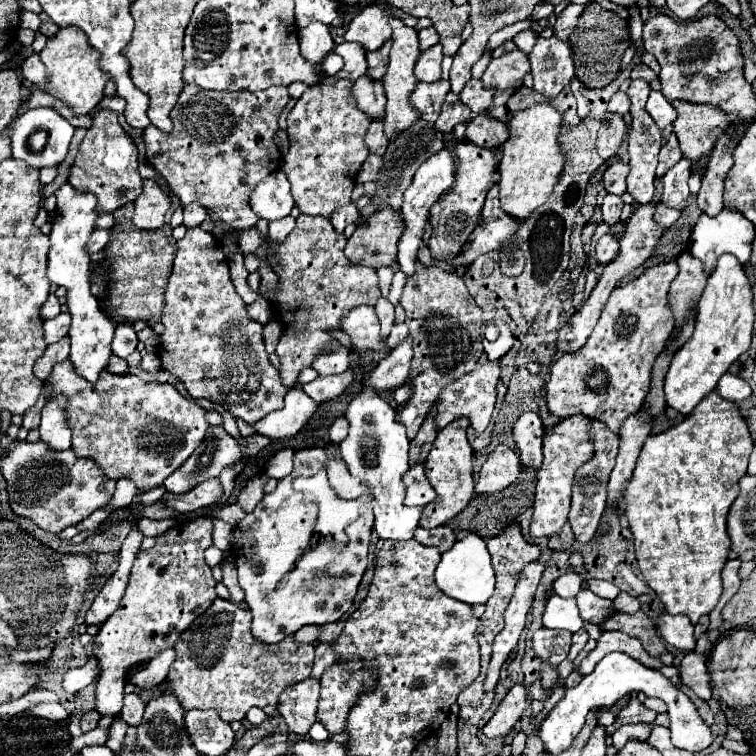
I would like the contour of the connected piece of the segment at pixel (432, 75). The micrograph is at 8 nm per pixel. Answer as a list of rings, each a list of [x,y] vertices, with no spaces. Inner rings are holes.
[[[440,43],[434,45],[434,47],[430,47],[430,49],[426,49],[420,55],[418,63],[416,63],[416,69],[414,69],[416,77],[420,81],[426,81],[426,83],[438,81],[442,77],[442,71],[440,71],[442,59],[444,59],[444,53],[442,53],[442,45]]]

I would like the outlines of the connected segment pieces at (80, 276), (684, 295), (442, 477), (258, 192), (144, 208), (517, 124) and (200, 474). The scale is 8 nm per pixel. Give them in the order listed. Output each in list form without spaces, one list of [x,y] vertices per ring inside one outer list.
[[[62,185],[56,191],[58,199],[58,211],[60,219],[52,223],[50,233],[50,253],[48,253],[48,279],[56,285],[62,285],[68,289],[68,311],[72,315],[72,327],[70,327],[70,361],[80,377],[84,377],[90,383],[96,383],[100,379],[100,373],[108,369],[108,361],[112,357],[112,335],[116,323],[100,309],[100,301],[90,293],[90,253],[86,249],[90,235],[96,227],[96,195],[76,191],[72,185]]]
[[[684,251],[676,259],[680,265],[680,273],[670,289],[670,305],[676,317],[676,323],[682,323],[688,315],[688,309],[696,309],[698,299],[706,285],[706,273],[702,269],[702,261],[694,259],[689,251]]]
[[[456,419],[454,423],[446,425],[432,445],[432,451],[426,461],[426,477],[430,485],[436,491],[436,501],[426,505],[420,515],[420,527],[422,529],[434,529],[456,517],[474,497],[474,479],[472,479],[472,447],[466,439],[468,419]]]
[[[282,171],[270,173],[252,193],[252,209],[258,217],[274,221],[290,215],[294,199],[290,195],[288,179]]]
[[[146,179],[142,195],[134,201],[134,225],[138,229],[160,229],[164,215],[170,209],[170,195],[160,187],[158,181]]]
[[[536,103],[518,111],[510,121],[510,137],[502,145],[500,161],[500,207],[516,221],[526,221],[530,213],[548,201],[564,167],[558,135],[562,127],[562,113],[552,103]]]
[[[210,427],[210,433],[206,437],[206,441],[202,441],[196,451],[192,453],[192,457],[188,457],[188,461],[184,461],[184,465],[180,465],[180,469],[176,469],[176,473],[168,475],[166,481],[164,481],[164,489],[168,493],[188,493],[188,489],[194,489],[196,485],[200,485],[202,481],[210,479],[210,477],[218,477],[222,473],[222,469],[226,465],[234,465],[238,463],[240,459],[244,457],[252,457],[256,455],[260,449],[264,449],[272,439],[270,437],[264,437],[264,435],[252,435],[252,437],[246,437],[244,439],[244,445],[240,445],[236,439],[232,439],[224,427]]]

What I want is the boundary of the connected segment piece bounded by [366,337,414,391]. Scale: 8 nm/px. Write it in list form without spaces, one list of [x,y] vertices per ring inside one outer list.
[[[406,337],[384,361],[380,361],[380,365],[368,375],[366,383],[376,391],[388,391],[404,385],[410,373],[412,353],[412,339]]]

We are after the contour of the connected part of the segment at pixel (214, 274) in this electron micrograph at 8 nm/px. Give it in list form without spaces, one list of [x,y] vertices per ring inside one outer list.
[[[194,227],[186,231],[186,237],[182,237],[176,247],[178,253],[174,259],[174,269],[166,287],[166,307],[160,317],[160,323],[164,325],[158,347],[160,369],[178,377],[192,399],[210,399],[246,423],[256,423],[268,413],[282,409],[288,389],[284,389],[280,373],[268,359],[262,337],[262,323],[248,317],[246,303],[234,291],[228,273],[228,259],[222,253],[220,243],[212,233]]]

